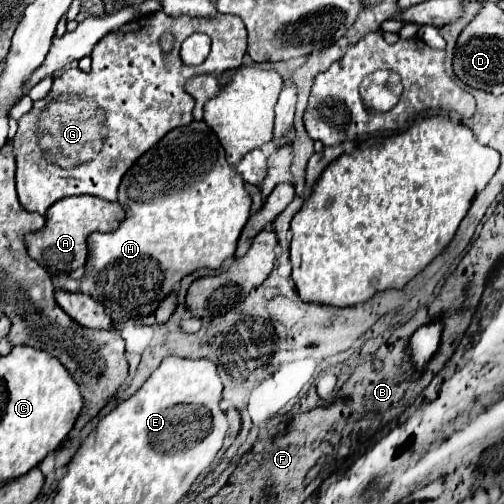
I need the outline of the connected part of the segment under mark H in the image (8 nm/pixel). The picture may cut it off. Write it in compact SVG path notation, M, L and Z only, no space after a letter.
M192 121L190 125L186 127L176 127L172 129L170 133L166 133L152 149L148 149L148 153L144 153L130 169L128 173L124 175L122 183L120 183L120 191L118 191L118 203L124 207L126 211L126 219L120 223L120 227L112 233L92 233L88 237L88 251L92 251L92 257L88 259L88 263L92 263L92 267L88 265L86 267L86 275L84 279L80 281L80 287L78 287L78 293L86 293L86 295L92 295L96 301L100 301L104 307L108 307L110 315L114 319L120 319L120 317L126 317L126 319L142 319L142 317L148 317L152 315L160 303L166 299L166 295L172 293L172 289L192 271L200 269L200 267L210 267L214 265L214 269L218 269L228 257L234 257L236 253L236 243L238 243L238 237L250 217L250 207L252 207L252 197L250 193L244 189L244 179L240 177L240 173L236 173L236 169L226 161L224 157L224 147L220 145L216 133L204 125L204 121Z

